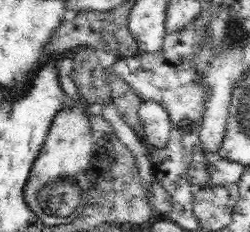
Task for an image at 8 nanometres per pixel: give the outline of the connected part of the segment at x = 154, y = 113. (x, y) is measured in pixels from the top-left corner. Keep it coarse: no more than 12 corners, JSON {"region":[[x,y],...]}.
{"region":[[142,102],[138,115],[147,142],[162,148],[170,138],[169,113]]}

